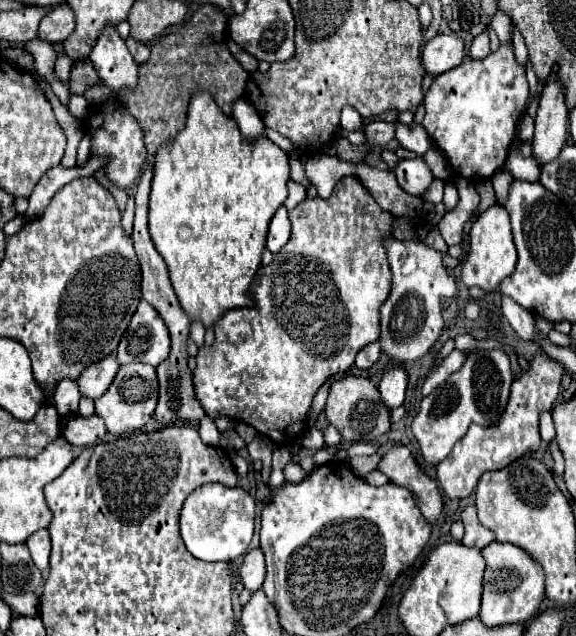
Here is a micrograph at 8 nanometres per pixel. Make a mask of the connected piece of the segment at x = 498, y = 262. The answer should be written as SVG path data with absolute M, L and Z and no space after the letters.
M493 204L485 212L481 212L469 232L469 254L467 260L463 262L461 270L461 280L465 286L479 286L485 292L493 292L503 278L511 276L517 264L517 250L513 244L513 234L511 234L511 224L509 224L509 214L503 206Z

